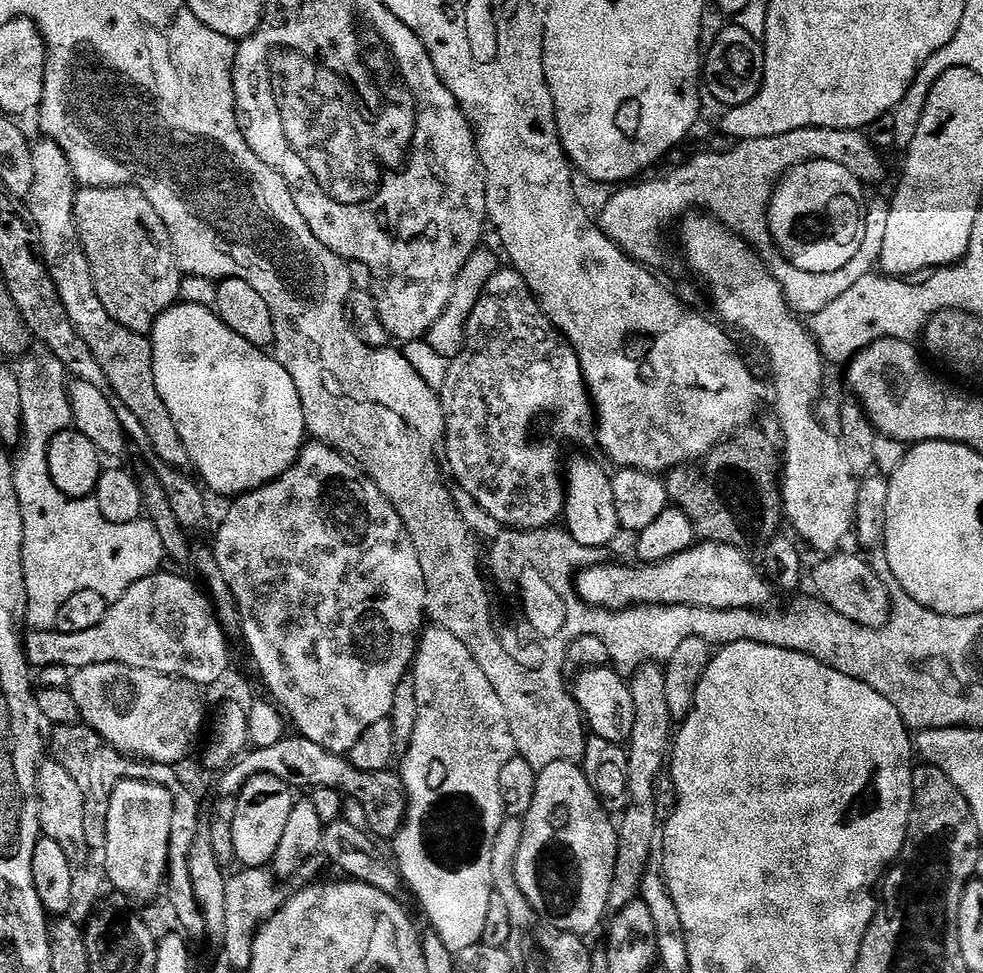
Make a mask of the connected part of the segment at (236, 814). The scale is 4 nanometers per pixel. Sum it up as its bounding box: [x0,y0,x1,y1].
[230,776,294,868]

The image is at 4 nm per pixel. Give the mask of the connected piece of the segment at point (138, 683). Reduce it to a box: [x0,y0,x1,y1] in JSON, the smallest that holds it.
[70,664,206,765]

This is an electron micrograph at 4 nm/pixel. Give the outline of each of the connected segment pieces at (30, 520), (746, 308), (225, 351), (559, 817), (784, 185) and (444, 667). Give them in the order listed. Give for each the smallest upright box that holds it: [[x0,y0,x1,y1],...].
[[12,368,166,632],[679,214,858,554],[150,302,306,498],[516,761,618,938],[768,160,866,274],[394,626,517,954]]

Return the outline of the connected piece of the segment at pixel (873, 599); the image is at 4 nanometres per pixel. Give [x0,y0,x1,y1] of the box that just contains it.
[816,554,890,628]

